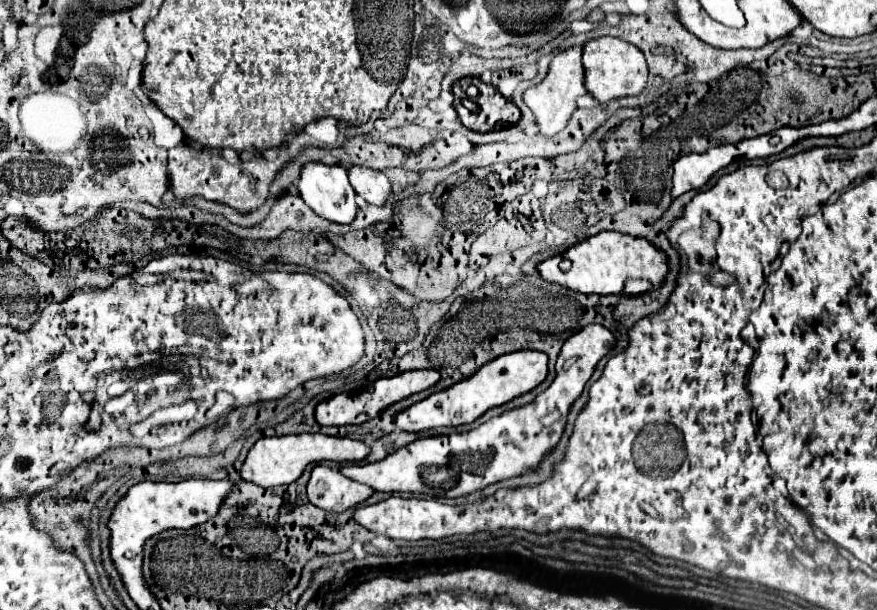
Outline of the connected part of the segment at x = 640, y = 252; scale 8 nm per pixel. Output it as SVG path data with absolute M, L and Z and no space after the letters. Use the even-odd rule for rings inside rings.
M599 232L597 236L591 236L575 246L571 246L565 254L553 256L545 262L541 262L539 266L539 274L549 280L549 282L557 282L569 290L579 290L585 294L623 294L625 282L633 280L633 278L641 278L641 280L649 280L653 284L653 288L659 288L667 276L667 256L661 248L657 248L655 244L651 244L645 238L635 238L629 234L621 234L621 232ZM561 260L571 260L573 266L571 270L563 272L559 268Z

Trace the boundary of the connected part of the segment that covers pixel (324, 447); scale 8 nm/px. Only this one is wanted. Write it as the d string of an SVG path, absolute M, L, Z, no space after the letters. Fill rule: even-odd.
M291 434L291 436L273 436L261 438L249 450L247 460L241 468L241 476L261 488L275 488L283 484L295 482L305 466L321 460L335 460L335 462L359 462L363 460L371 448L365 442L339 438L339 436L325 436L325 434Z

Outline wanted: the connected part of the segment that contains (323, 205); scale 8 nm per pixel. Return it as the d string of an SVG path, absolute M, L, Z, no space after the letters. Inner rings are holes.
M321 162L305 164L305 170L301 172L299 180L299 194L303 202L321 218L327 218L337 224L351 224L357 216L357 204L355 204L355 190L349 184L347 170L343 166L325 166Z

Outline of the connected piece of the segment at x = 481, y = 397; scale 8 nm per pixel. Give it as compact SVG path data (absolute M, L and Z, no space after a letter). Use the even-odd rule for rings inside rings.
M517 350L499 356L497 360L481 366L471 378L453 384L451 388L431 394L429 398L409 406L407 410L397 414L397 426L407 432L423 432L431 428L445 428L445 426L461 426L471 424L479 416L483 416L489 408L503 406L517 396L531 392L547 378L547 354L539 350Z

